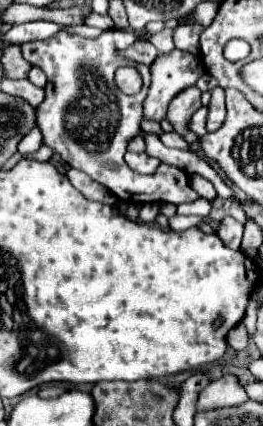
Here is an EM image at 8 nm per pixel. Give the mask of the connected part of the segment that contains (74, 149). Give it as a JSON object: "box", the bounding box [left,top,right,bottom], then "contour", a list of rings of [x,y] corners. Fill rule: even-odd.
{"box":[22,29,198,205],"contour":[[[110,29],[96,39],[58,33],[50,39],[22,45],[24,59],[48,75],[46,99],[36,107],[44,145],[52,147],[70,167],[84,171],[126,203],[178,205],[196,201],[198,193],[190,189],[186,171],[161,163],[152,175],[142,175],[132,171],[124,161],[128,141],[140,133],[142,101],[150,85],[150,71],[146,65],[134,65],[114,55],[116,49],[126,49],[134,41],[134,33]],[[122,65],[134,65],[144,79],[142,91],[132,97],[120,93],[114,85],[114,71]]]}

